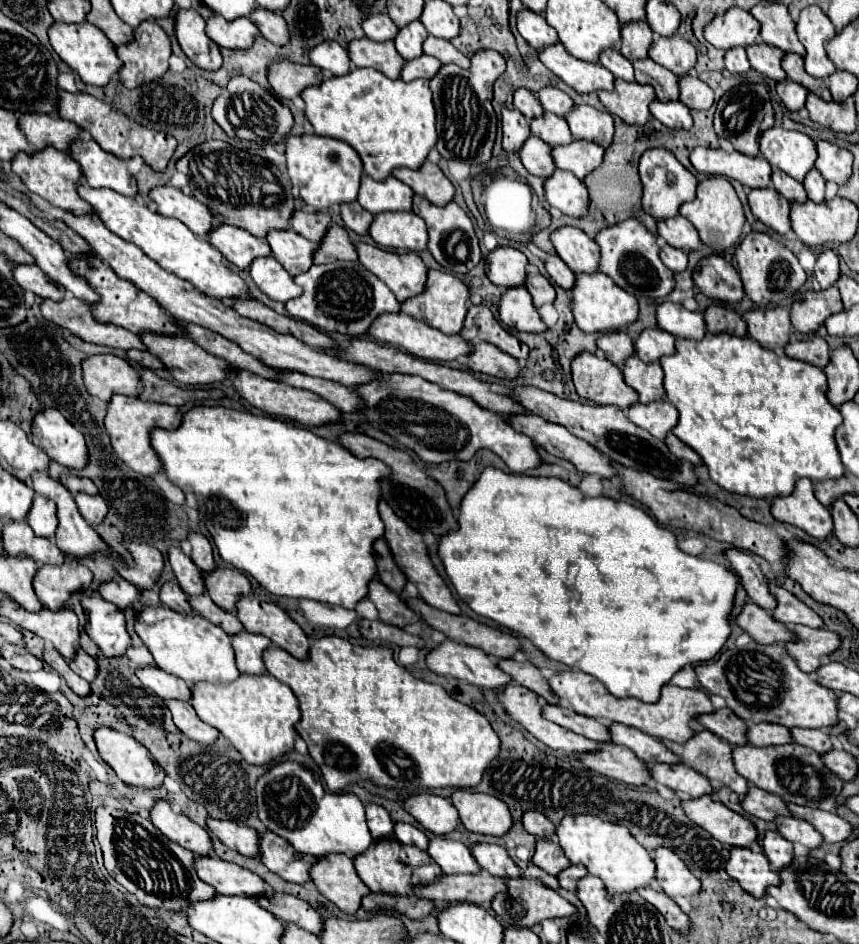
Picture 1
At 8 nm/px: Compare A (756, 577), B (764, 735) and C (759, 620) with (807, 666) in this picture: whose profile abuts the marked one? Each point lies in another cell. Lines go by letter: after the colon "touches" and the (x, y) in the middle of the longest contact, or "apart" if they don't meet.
A: apart
B: apart
C: touches (794, 633)

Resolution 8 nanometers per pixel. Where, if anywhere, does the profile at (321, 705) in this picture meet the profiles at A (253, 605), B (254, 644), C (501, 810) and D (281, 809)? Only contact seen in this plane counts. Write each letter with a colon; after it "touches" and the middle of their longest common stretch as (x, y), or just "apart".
A: touches (291, 653)
B: touches (262, 658)
C: touches (464, 788)
D: touches (330, 788)

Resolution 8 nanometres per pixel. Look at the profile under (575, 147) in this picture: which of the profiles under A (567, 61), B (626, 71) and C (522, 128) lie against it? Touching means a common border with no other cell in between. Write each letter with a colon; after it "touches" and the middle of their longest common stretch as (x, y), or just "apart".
A: apart
B: apart
C: apart

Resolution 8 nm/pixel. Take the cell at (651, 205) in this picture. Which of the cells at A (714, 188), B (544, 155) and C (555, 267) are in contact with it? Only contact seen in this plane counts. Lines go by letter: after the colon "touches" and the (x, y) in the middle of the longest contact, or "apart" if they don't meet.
A: touches (691, 199)
B: apart
C: apart

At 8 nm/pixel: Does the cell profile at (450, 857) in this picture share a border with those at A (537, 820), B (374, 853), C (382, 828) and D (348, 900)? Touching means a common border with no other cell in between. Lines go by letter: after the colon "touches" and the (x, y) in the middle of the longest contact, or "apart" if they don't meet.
A: apart
B: touches (435, 861)
C: apart
D: apart

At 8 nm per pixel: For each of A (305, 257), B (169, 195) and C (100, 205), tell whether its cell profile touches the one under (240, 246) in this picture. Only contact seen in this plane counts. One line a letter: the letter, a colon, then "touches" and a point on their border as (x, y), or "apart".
A: touches (269, 246)
B: touches (210, 231)
C: touches (222, 254)

